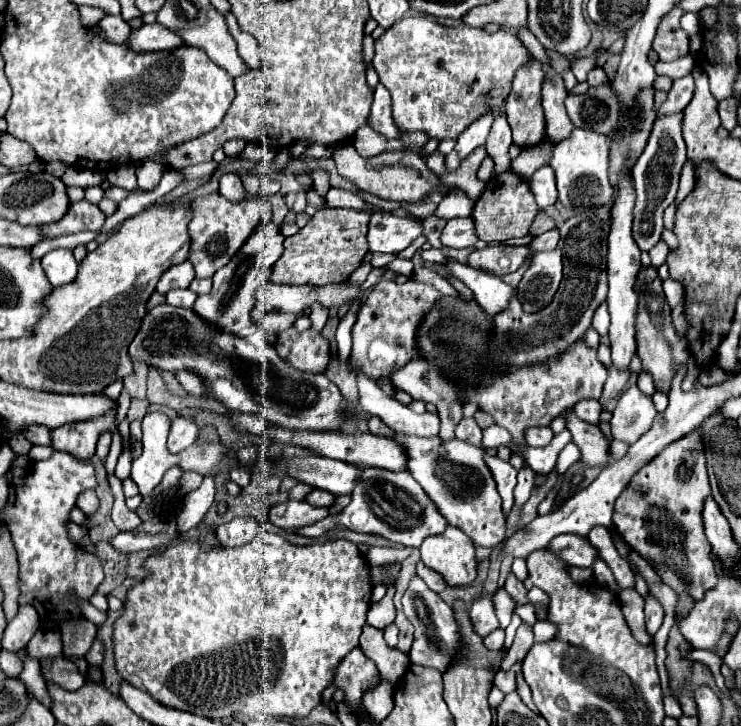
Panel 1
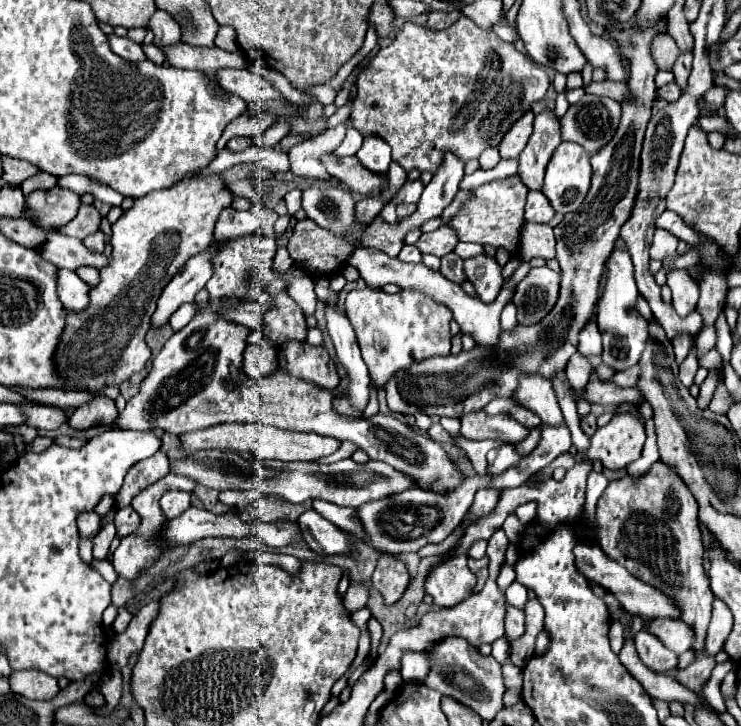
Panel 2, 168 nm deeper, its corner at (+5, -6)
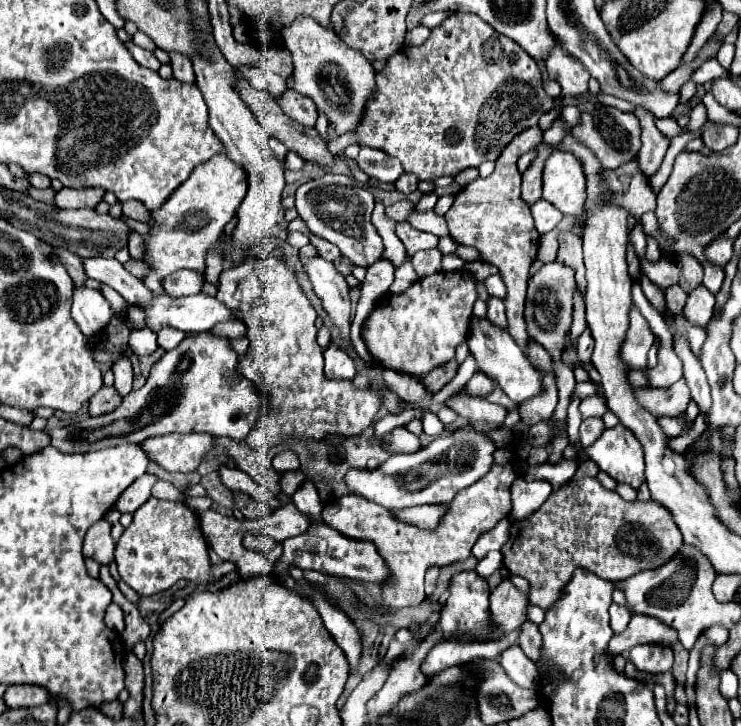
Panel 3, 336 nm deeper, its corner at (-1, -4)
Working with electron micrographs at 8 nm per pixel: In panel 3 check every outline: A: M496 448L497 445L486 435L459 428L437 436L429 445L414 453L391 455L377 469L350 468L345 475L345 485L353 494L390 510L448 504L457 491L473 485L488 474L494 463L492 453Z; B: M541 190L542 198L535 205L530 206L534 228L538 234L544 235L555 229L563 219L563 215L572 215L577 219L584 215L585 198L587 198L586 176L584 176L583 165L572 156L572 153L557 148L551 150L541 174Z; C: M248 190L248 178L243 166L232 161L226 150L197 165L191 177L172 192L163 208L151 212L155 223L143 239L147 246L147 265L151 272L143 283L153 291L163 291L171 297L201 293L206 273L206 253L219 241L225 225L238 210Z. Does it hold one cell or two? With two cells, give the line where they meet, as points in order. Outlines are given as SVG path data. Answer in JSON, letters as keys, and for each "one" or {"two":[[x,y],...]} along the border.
{"A":"one","B":{"two":[[542,198],[553,206],[563,214]]},"C":{"two":[[203,275],[189,267],[179,268],[161,280],[161,290]]}}

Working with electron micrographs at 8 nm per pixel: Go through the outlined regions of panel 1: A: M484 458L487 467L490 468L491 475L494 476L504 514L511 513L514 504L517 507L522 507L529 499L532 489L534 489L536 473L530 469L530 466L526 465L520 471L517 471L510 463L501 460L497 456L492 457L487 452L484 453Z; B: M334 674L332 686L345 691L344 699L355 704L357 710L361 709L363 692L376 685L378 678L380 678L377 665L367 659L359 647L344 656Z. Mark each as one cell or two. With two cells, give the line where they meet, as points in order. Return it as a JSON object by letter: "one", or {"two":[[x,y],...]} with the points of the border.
{"A":{"two":[[518,471],[516,483],[513,487],[514,503]]},"B":"one"}

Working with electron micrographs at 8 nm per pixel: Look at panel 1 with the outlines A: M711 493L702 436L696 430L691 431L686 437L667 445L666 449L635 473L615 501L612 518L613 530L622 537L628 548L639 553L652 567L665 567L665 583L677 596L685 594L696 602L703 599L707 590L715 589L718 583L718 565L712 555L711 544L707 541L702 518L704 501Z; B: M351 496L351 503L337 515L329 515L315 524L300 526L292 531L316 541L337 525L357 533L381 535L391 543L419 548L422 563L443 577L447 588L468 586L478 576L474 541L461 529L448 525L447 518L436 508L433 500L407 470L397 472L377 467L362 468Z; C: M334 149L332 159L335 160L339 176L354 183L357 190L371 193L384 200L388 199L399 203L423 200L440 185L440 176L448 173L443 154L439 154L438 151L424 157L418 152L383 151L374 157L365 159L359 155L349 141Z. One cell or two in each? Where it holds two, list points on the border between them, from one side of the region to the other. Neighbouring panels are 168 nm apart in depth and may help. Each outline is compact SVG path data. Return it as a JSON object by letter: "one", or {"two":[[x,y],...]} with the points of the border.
{"A":"one","B":{"two":[[448,525],[442,532],[427,536],[420,543],[419,547]]},"C":{"two":[[423,157],[424,164],[439,176]]}}

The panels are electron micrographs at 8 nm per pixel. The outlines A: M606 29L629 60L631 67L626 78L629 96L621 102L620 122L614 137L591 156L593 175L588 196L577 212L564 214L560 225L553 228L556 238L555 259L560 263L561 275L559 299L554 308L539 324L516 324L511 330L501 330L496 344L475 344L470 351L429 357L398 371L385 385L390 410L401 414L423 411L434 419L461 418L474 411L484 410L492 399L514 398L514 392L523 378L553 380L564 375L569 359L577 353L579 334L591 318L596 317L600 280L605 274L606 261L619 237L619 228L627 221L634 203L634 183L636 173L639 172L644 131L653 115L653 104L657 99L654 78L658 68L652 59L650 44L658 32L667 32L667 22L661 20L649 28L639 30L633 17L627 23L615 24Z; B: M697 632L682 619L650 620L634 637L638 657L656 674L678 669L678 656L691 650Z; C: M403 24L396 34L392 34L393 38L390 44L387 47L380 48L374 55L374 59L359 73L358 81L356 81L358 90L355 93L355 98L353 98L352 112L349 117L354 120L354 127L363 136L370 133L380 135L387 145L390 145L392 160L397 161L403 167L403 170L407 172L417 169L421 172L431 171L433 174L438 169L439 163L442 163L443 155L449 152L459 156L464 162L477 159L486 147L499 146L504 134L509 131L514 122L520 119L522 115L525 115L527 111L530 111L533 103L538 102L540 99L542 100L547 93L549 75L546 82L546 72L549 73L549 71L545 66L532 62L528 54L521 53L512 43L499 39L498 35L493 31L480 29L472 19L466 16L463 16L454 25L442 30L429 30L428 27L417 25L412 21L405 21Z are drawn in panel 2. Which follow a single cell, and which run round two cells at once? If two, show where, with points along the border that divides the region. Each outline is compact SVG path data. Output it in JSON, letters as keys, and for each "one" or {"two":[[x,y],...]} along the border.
{"A":"one","B":{"two":[[644,626],[661,642],[677,656]]},"C":"one"}

